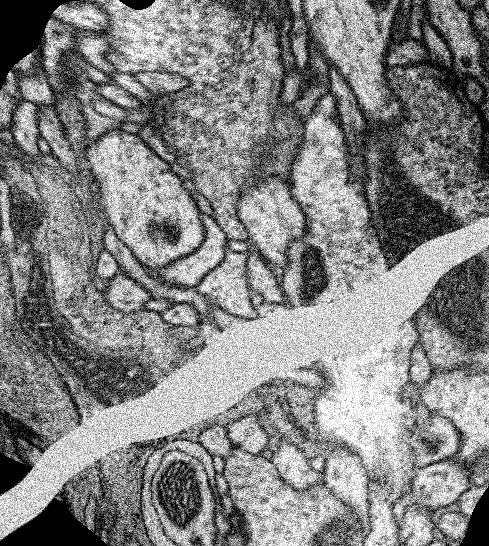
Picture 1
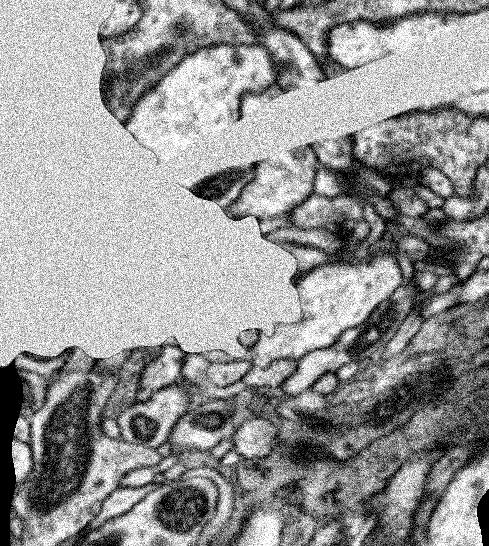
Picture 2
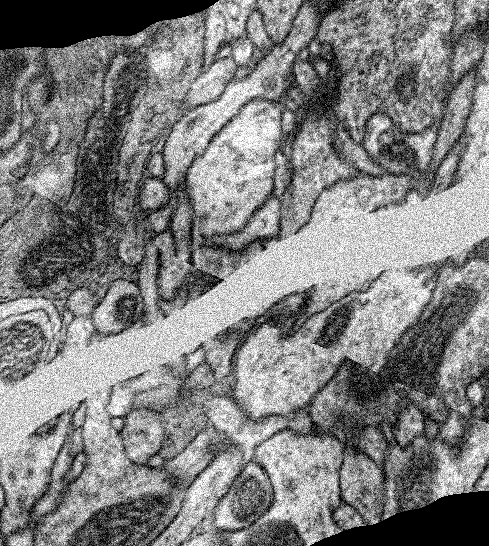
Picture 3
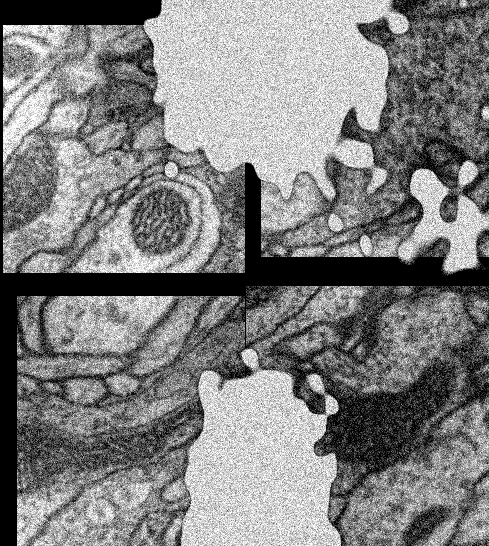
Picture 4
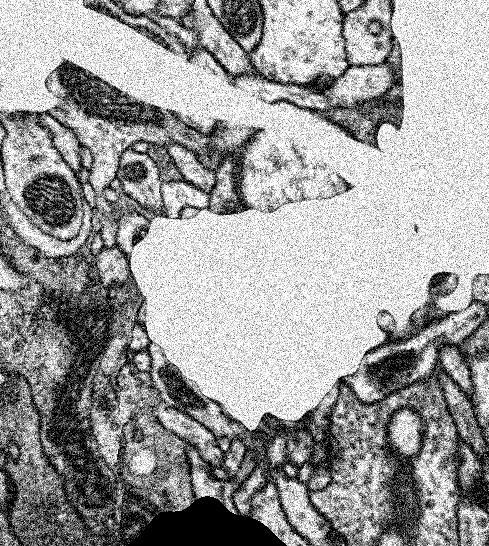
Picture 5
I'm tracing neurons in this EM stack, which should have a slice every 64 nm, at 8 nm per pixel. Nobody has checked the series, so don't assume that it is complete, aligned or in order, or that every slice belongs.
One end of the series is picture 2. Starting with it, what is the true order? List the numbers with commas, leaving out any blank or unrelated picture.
2, 5, 3, 4, 1

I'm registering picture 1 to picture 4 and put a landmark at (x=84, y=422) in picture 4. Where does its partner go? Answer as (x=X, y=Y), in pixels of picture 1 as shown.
(x=95, y=320)

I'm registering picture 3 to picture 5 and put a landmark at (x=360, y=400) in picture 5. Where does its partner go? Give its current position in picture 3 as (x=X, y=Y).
(x=370, y=122)

